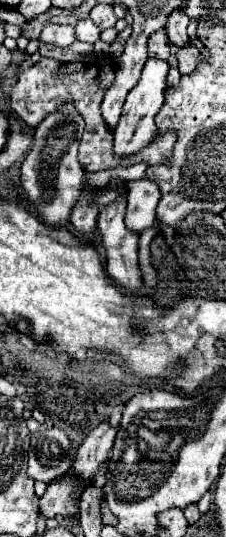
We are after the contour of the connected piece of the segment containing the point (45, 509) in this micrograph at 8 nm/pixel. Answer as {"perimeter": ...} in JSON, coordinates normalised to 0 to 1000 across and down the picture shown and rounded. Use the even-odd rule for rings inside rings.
{"perimeter":[[[296,881],[279,892],[217,899],[199,922],[173,929],[173,955],[217,966],[243,959],[332,963],[350,959],[350,926],[358,914],[341,911],[341,892]]]}

